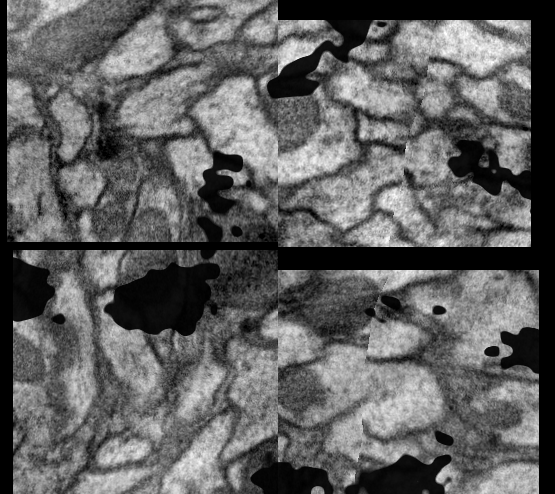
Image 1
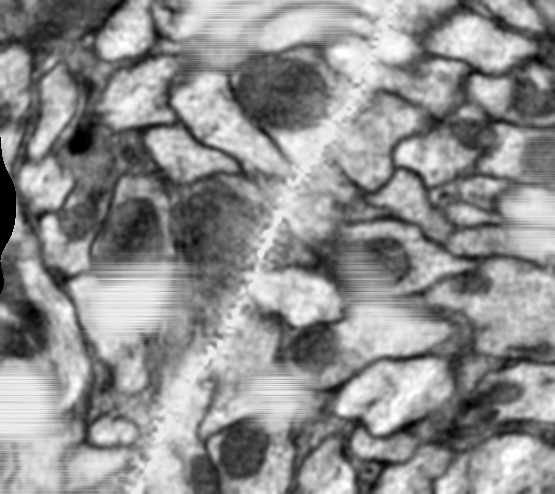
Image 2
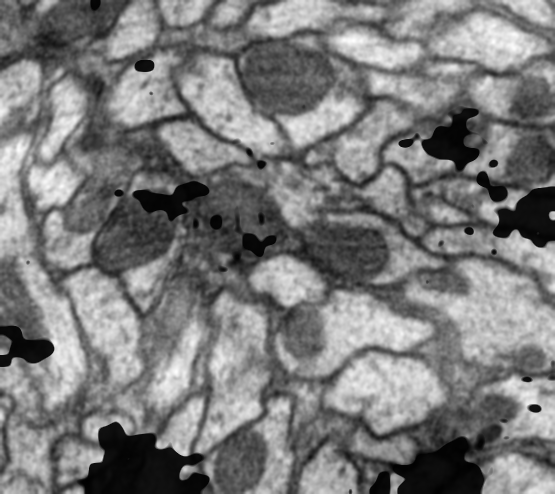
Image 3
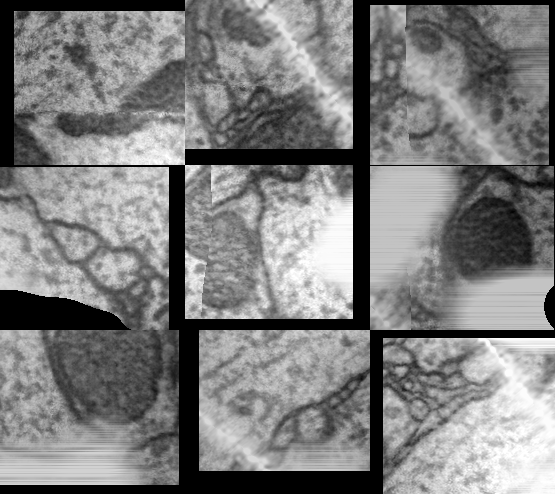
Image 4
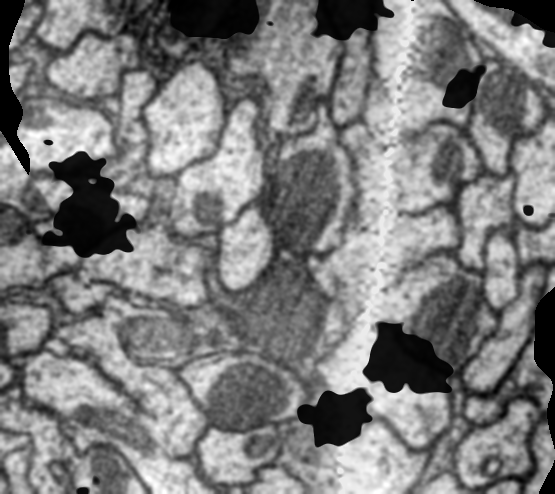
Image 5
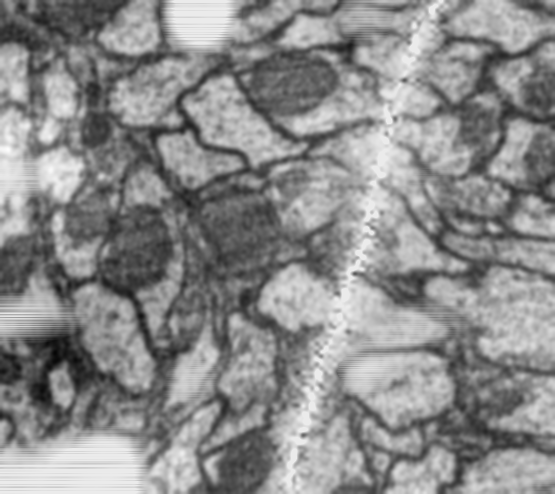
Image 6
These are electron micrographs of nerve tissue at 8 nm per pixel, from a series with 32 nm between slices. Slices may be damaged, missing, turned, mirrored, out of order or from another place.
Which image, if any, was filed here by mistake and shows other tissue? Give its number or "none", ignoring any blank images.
4

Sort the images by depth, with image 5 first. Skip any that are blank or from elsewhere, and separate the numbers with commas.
5, 3, 2, 1, 6

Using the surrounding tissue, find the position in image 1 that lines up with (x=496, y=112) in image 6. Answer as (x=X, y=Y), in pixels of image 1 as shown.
(x=484, y=123)

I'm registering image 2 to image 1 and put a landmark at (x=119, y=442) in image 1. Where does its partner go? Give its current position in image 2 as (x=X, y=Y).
(x=110, y=420)

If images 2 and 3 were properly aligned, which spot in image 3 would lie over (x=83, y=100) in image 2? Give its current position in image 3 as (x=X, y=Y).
(x=95, y=101)

